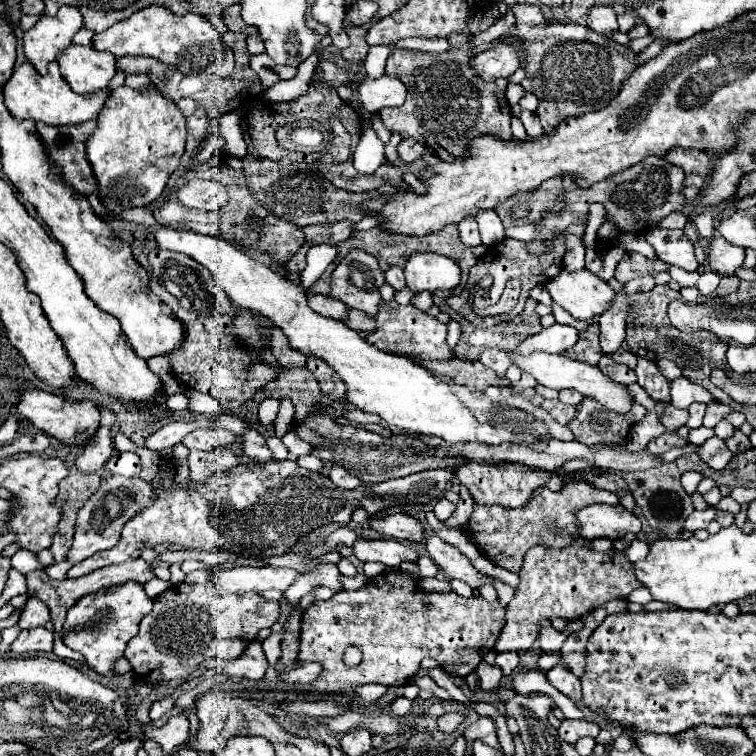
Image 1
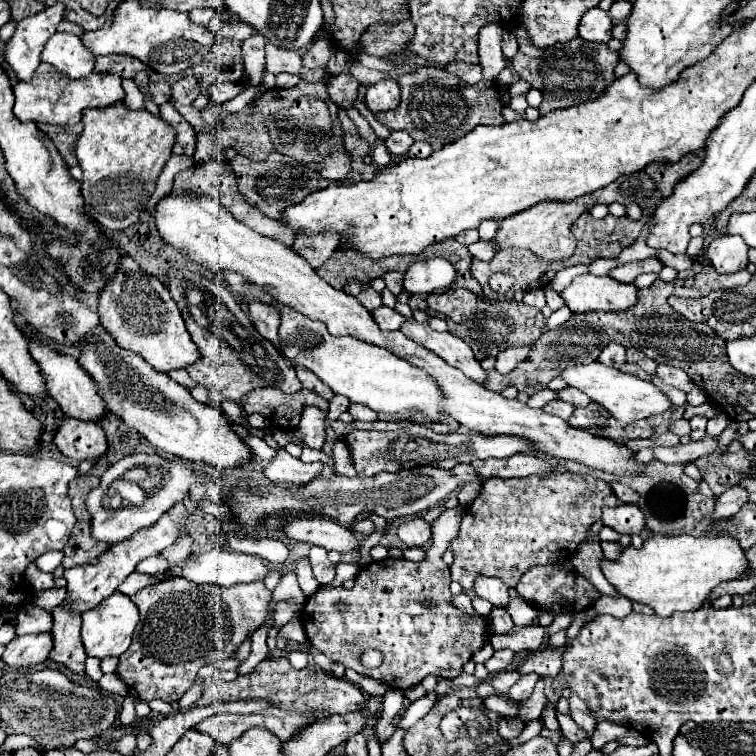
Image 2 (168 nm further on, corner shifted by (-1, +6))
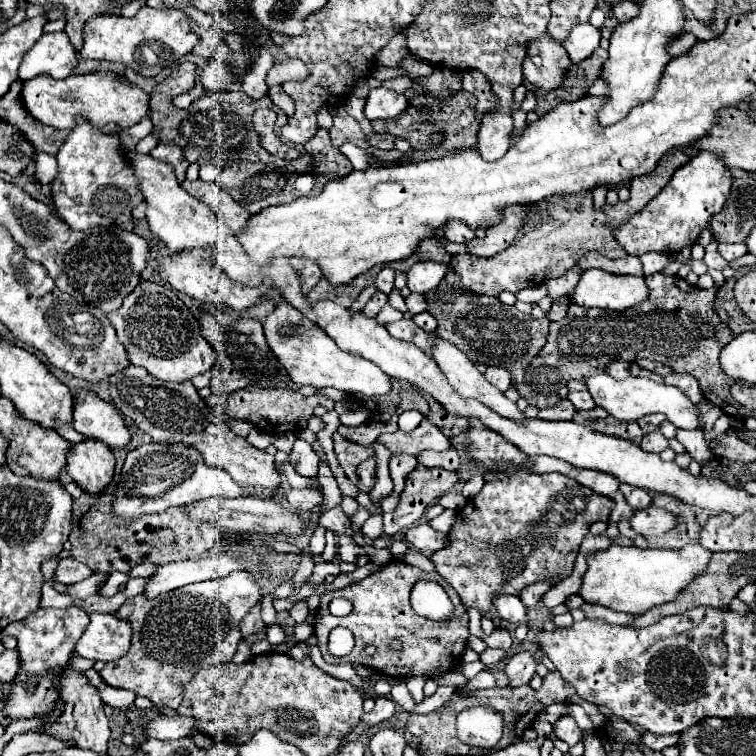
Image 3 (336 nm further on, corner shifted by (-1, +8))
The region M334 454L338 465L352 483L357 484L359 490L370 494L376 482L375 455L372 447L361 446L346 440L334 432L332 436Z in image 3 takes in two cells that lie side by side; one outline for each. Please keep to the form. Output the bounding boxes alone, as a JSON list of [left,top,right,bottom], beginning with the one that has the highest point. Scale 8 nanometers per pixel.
[[332,431,374,484],[357,455,376,494]]

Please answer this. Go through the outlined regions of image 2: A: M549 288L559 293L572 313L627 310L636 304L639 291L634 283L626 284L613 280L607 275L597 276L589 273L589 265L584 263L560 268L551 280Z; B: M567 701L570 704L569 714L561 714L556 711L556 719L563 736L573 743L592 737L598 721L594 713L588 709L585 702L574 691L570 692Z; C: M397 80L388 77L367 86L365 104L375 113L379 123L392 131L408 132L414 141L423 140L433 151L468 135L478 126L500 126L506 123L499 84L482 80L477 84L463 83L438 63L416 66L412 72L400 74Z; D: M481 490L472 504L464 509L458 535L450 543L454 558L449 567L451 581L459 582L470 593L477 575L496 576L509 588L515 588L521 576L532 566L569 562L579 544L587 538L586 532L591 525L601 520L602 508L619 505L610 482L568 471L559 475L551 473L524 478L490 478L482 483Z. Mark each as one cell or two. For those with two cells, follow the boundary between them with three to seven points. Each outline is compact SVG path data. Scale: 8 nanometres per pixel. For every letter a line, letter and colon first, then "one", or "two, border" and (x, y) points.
A: two, border (588, 273), (576, 275), (559, 293)
B: two, border (569, 713), (579, 725), (588, 737)
C: two, border (397, 80), (400, 88), (399, 103), (391, 109), (374, 112)
D: one

